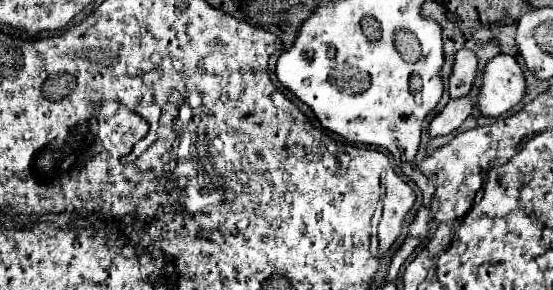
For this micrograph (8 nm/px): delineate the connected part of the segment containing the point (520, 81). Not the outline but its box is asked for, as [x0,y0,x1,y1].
[478,54,524,116]

